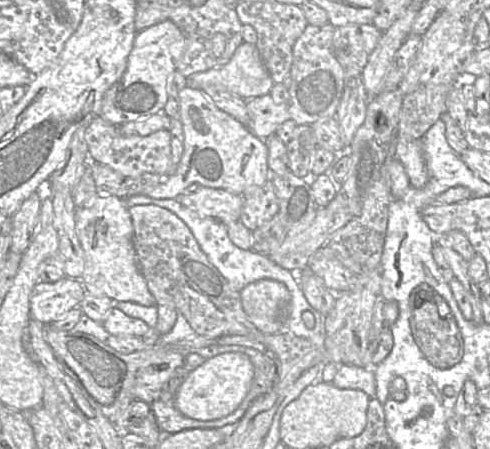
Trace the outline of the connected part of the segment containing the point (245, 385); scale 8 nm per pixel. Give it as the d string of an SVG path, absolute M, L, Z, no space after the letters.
M243 353L215 355L195 368L181 385L177 398L178 411L192 419L210 421L221 419L235 411L250 390L254 367Z

